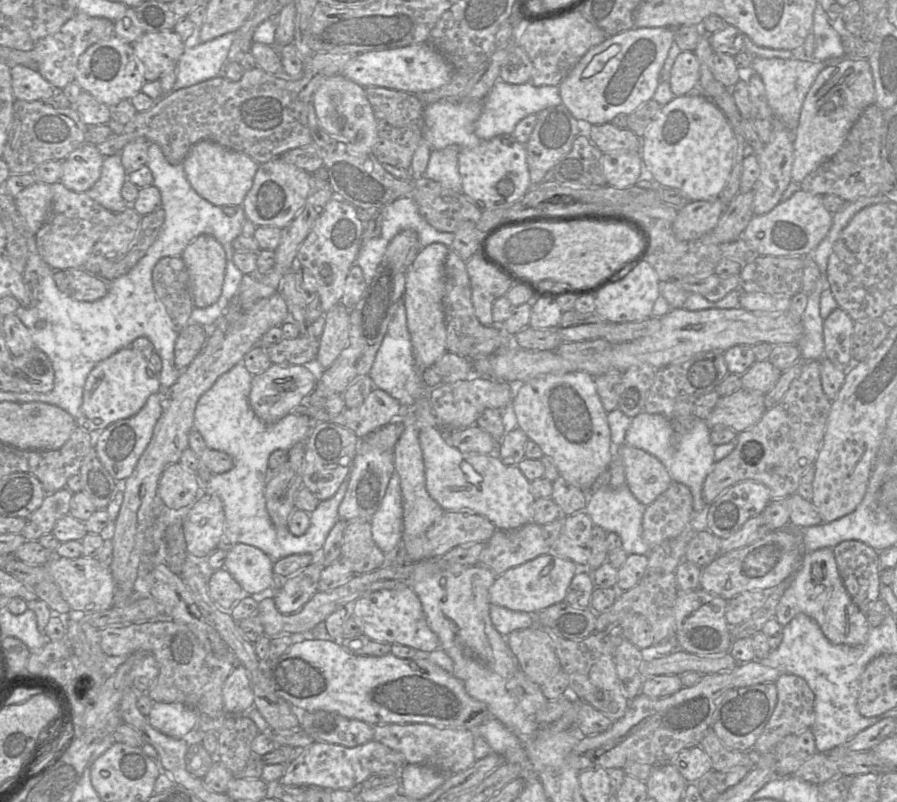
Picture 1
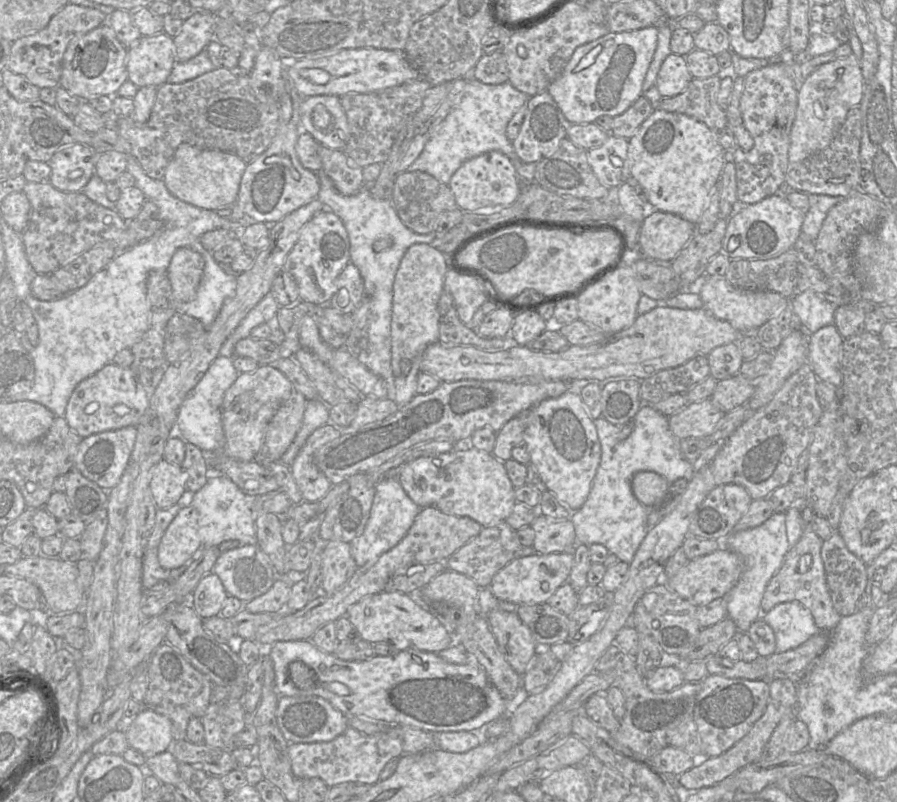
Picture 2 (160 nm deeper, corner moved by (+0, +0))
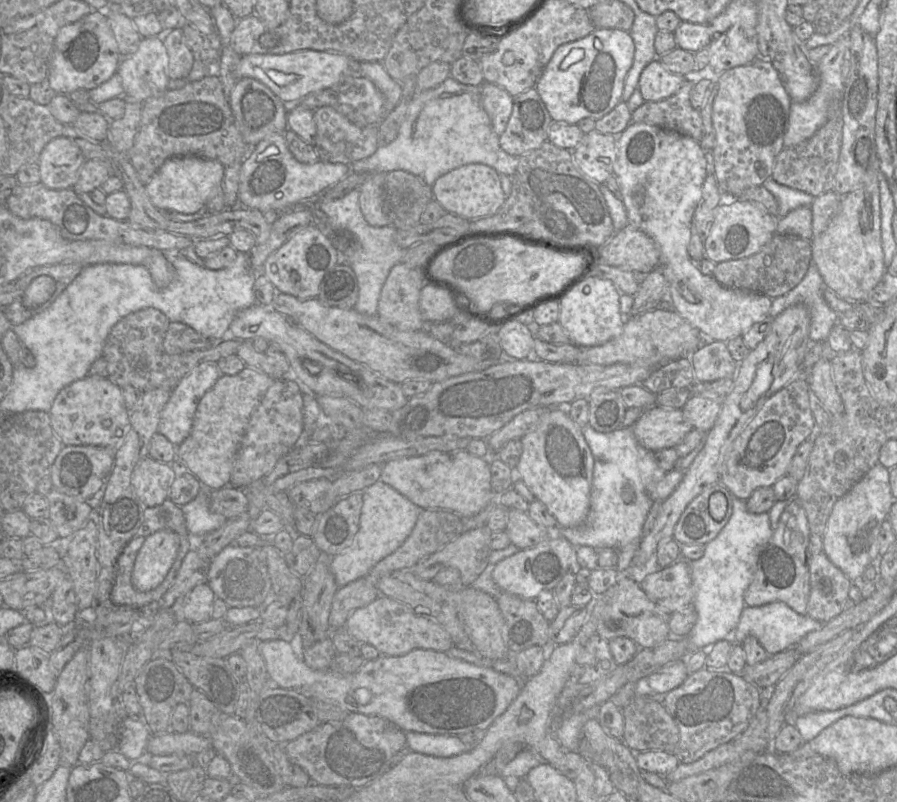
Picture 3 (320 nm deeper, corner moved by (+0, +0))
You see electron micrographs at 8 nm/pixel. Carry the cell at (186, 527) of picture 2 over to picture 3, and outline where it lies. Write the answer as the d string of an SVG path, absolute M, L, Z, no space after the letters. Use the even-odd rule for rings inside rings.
M170 529L146 537L134 562L133 587L147 592L161 584L177 558L179 547L180 536Z

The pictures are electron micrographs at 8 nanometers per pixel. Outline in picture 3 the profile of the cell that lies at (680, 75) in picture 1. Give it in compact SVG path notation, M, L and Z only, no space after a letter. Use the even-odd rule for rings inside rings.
M656 58L642 71L638 88L646 102L657 102L674 95L685 81L685 76L669 72Z

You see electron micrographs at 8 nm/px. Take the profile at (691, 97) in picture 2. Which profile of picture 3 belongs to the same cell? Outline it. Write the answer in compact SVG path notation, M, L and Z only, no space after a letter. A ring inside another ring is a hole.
M686 80L672 96L657 102L646 102L632 112L631 123L645 123L700 141L703 121L700 111L690 101L694 83Z

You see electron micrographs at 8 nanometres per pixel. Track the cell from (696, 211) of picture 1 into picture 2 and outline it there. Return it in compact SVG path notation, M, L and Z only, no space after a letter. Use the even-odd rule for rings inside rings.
M655 211L640 226L642 256L656 262L672 262L696 233L696 225L671 213Z

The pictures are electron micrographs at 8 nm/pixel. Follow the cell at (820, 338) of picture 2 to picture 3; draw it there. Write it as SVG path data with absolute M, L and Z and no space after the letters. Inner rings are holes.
M822 358L814 364L807 383L830 416L841 416L844 406L833 381L829 360Z

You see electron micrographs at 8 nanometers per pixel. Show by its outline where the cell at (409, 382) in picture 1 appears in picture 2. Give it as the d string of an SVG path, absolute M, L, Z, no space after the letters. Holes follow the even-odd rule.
M322 170L316 173L320 182L317 198L326 209L332 211L342 220L349 237L350 262L360 270L364 280L365 300L369 303L368 337L357 358L371 372L385 381L388 397L394 399L395 386L391 366L391 319L395 275L404 254L412 245L430 244L437 238L437 235L434 232L429 234L413 232L399 218L392 200L375 198L367 184L355 195L346 196L337 190L333 181ZM381 238L391 238L393 244L388 250L375 252L373 244Z

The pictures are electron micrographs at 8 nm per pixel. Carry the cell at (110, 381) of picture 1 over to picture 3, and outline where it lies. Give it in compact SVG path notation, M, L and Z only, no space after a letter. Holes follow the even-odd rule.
M86 376L64 387L48 412L54 433L64 446L93 445L114 449L123 443L130 428L122 388L108 377Z

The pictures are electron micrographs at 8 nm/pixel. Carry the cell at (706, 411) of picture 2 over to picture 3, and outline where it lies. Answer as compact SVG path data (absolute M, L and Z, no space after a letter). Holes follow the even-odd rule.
M653 406L643 410L631 429L641 446L655 452L675 448L693 427L685 419L682 409Z

